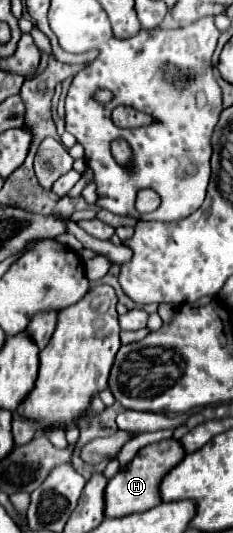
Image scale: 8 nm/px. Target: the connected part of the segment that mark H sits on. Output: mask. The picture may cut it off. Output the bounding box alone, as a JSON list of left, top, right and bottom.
[104,439,184,517]

